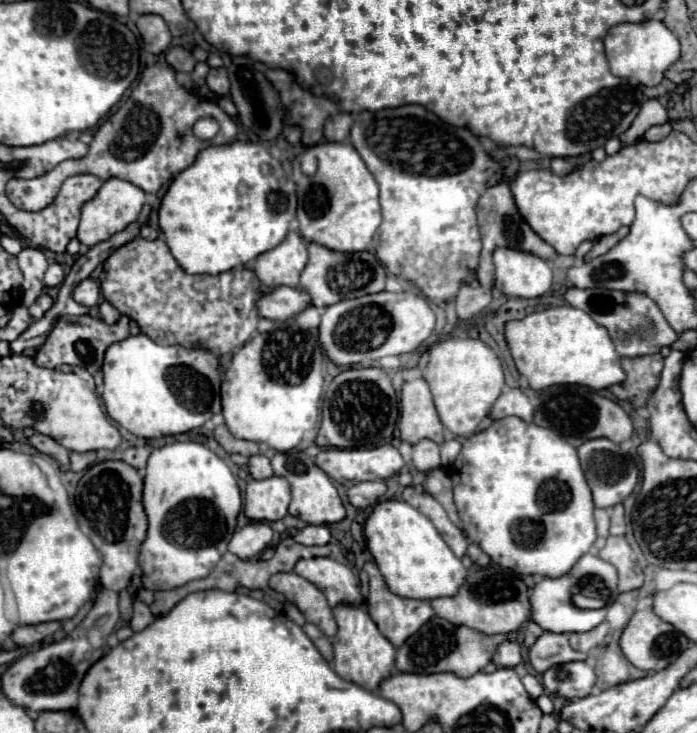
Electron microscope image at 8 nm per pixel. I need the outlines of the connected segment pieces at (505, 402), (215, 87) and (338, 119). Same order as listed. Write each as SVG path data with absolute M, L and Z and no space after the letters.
M509 388L493 404L491 416L495 420L505 418L505 416L519 416L525 422L533 422L533 412L535 412L535 408L529 402L529 398L519 388Z
M211 68L207 74L207 88L215 94L215 98L229 94L229 78L225 68Z
M339 112L325 122L325 138L333 142L347 142L351 126L353 126L353 116L349 112Z

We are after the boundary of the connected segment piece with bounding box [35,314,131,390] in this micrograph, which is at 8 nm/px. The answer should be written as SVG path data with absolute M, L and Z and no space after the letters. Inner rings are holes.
M85 314L85 316L63 316L63 318L59 318L57 326L49 334L47 342L41 346L35 360L43 368L57 368L61 364L81 366L81 368L85 368L85 370L89 370L93 374L93 378L97 382L97 390L101 390L101 386L103 386L101 366L103 366L105 350L113 342L125 340L129 336L131 336L131 332L129 332L129 318L127 316L121 316L119 322L115 322L115 324L105 324L101 318L89 316L89 314Z

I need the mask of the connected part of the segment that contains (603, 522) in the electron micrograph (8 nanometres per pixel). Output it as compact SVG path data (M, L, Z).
M597 508L595 510L595 520L597 520L597 542L595 542L595 548L603 548L605 540L609 538L609 524L611 524L611 516L609 516L609 510L603 510L603 508Z

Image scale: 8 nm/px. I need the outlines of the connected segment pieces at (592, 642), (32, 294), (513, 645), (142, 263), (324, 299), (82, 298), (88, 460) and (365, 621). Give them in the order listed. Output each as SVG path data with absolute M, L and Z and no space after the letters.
M603 622L603 624L599 624L597 628L593 628L593 630L589 630L589 632L569 634L571 648L573 648L573 650L579 650L579 652L589 652L589 650L593 650L595 646L599 646L599 644L607 638L609 630L611 630L609 622Z
M23 248L17 256L19 260L19 268L25 276L23 282L23 304L31 306L33 300L37 300L37 296L43 292L43 274L49 268L47 258L43 256L43 252L39 248Z
M505 640L497 646L497 652L493 654L493 664L497 668L515 668L521 662L521 648L517 642Z
M137 236L133 242L117 248L103 264L103 270L111 270L111 288L105 288L103 284L105 300L111 302L121 314L127 314L131 320L135 320L139 328L157 344L179 344L187 348L199 344L205 346L209 352L223 356L227 352L239 350L247 340L257 334L259 314L255 302L259 298L261 282L249 268L233 268L217 276L191 276L177 264L163 238L145 240Z
M309 244L309 262L301 272L299 288L309 292L311 306L327 308L345 298L359 298L385 290L387 270L373 252L333 252L321 244Z
M91 278L83 280L83 282L75 288L73 298L75 298L75 302L79 302L79 304L83 304L83 306L87 306L87 308L95 306L97 300L99 300L99 284L97 284L95 280L91 280Z
M71 452L69 458L71 458L71 470L73 472L81 472L81 470L89 468L95 462L95 452L85 452L85 454Z
M337 606L333 610L339 632L333 638L333 650L335 650L335 672L351 680L371 692L379 690L379 684L387 680L393 674L393 662L395 662L395 646L379 632L375 622L367 614L367 606Z

